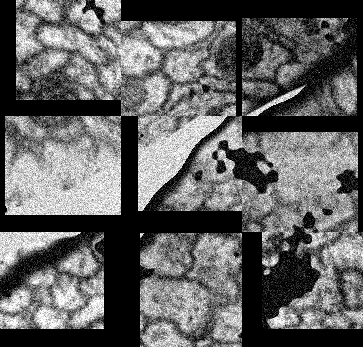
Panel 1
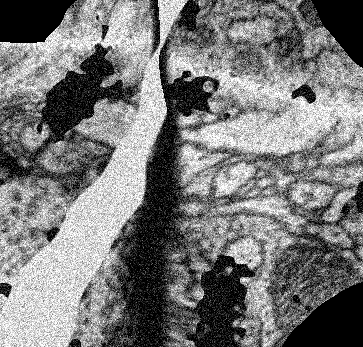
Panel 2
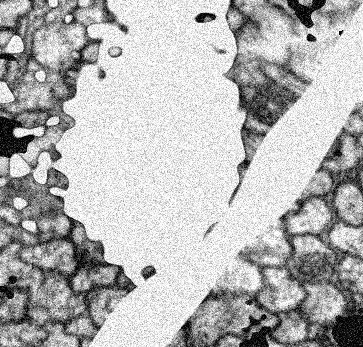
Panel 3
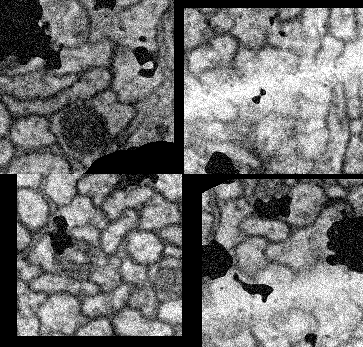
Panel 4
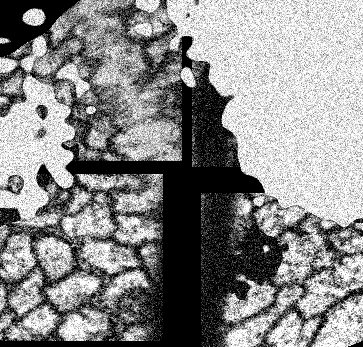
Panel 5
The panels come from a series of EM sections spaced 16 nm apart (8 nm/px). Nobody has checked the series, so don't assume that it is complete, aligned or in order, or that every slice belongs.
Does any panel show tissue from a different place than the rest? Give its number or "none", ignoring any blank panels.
2

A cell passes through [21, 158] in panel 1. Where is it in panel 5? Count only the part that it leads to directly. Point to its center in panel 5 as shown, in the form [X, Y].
[53, 252]

